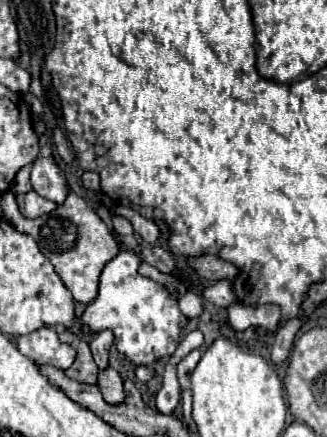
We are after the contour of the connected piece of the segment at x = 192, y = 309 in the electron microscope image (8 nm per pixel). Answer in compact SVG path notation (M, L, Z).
M188 291L180 297L180 309L184 309L184 315L196 315L200 317L202 311L204 311L204 301L202 301L202 295L194 293L194 291Z

